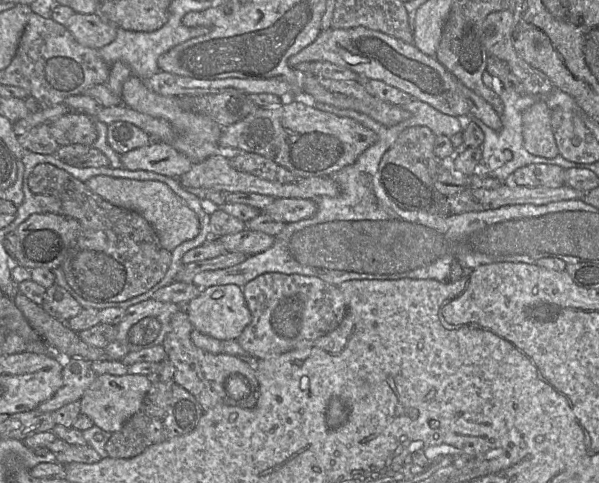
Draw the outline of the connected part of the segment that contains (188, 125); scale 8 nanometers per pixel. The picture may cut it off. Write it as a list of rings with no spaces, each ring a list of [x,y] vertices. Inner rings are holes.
[[[131,75],[124,82],[122,103],[140,113],[167,120],[176,131],[176,139],[171,144],[193,163],[202,162],[220,151],[222,127],[207,115],[182,108],[178,97],[163,96],[152,91],[141,78]]]

